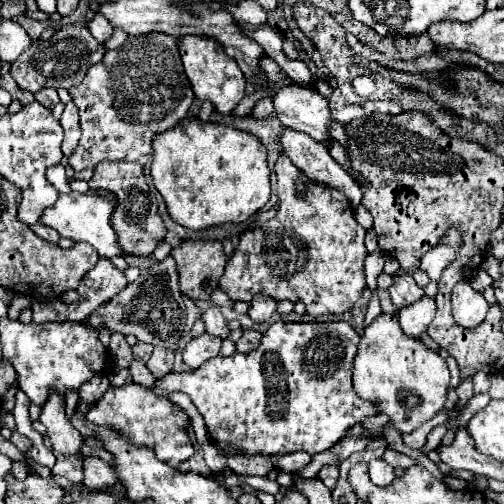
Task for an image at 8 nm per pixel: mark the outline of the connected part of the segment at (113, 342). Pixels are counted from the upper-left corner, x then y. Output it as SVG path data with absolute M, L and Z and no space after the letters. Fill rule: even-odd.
M112 334L112 338L110 338L110 354L112 354L118 368L128 368L132 358L134 358L132 348L128 346L126 338L120 336L120 334Z

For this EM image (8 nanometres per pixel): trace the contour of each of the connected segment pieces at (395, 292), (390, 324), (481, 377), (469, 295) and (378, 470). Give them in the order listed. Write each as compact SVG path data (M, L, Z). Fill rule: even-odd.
M400 274L400 276L394 276L394 284L390 286L390 296L396 310L400 310L420 300L424 296L424 290L414 282L410 274Z
M380 314L364 328L354 358L354 390L360 398L372 400L382 414L390 416L398 432L412 432L442 410L448 382L446 360L426 348L418 338L406 336L396 314Z
M476 372L472 380L474 380L474 392L488 392L490 376L486 372Z
M458 282L452 288L452 314L464 328L476 328L488 312L488 302L468 282Z
M372 460L368 464L368 474L370 474L370 480L376 486L388 486L396 478L394 476L394 468L390 464L386 464L384 460Z

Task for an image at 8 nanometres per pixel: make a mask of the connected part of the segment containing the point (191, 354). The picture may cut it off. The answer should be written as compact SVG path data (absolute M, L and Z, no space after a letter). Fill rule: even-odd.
M202 334L202 336L198 336L198 338L192 338L192 340L186 344L184 352L182 352L184 364L188 364L190 368L202 366L202 364L208 362L212 356L218 356L220 344L222 344L222 340L216 338L216 336L210 336L210 334Z

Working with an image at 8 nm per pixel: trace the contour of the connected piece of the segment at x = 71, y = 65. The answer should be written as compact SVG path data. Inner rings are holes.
M68 24L68 26L58 28L50 40L40 38L40 46L38 46L38 42L32 44L16 62L12 62L10 76L14 78L14 82L18 84L20 90L28 90L32 94L42 88L70 90L72 86L82 82L88 68L94 66L96 62L100 62L106 52L108 52L106 46L96 42L96 38L90 34L90 30L84 24Z

